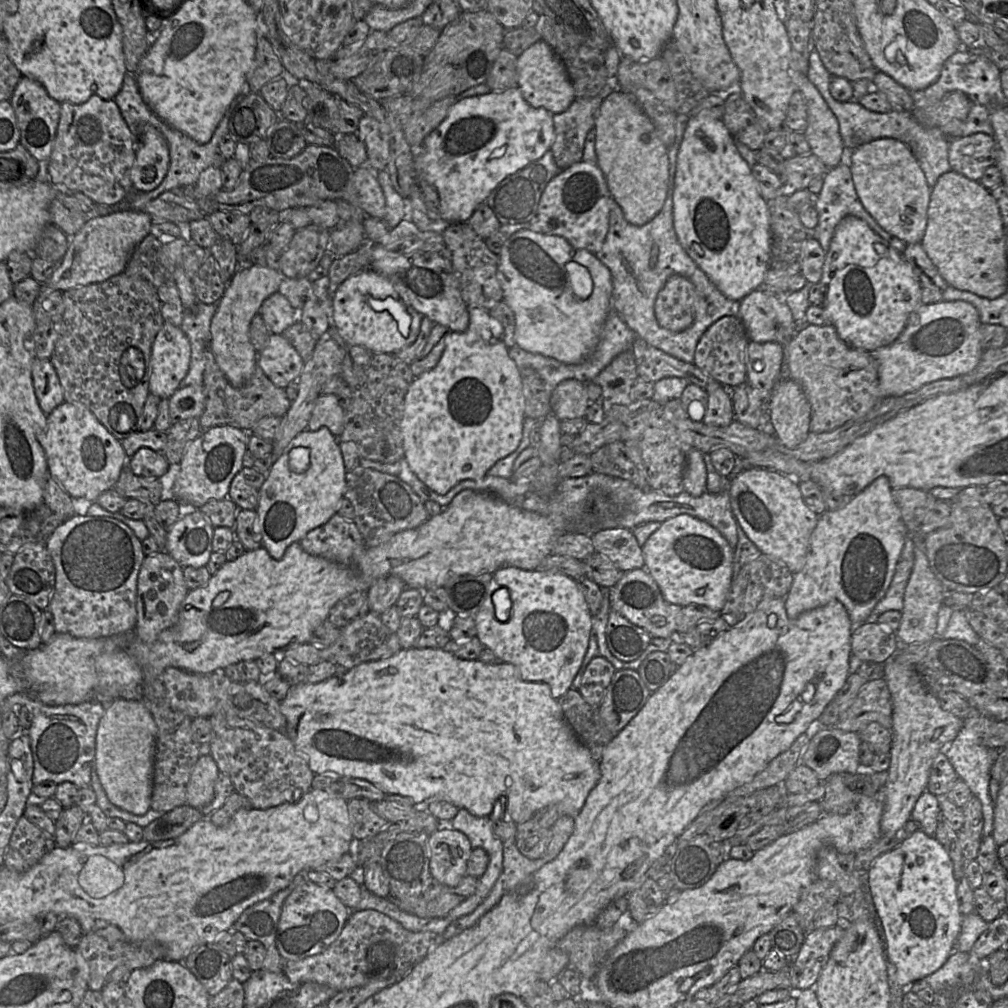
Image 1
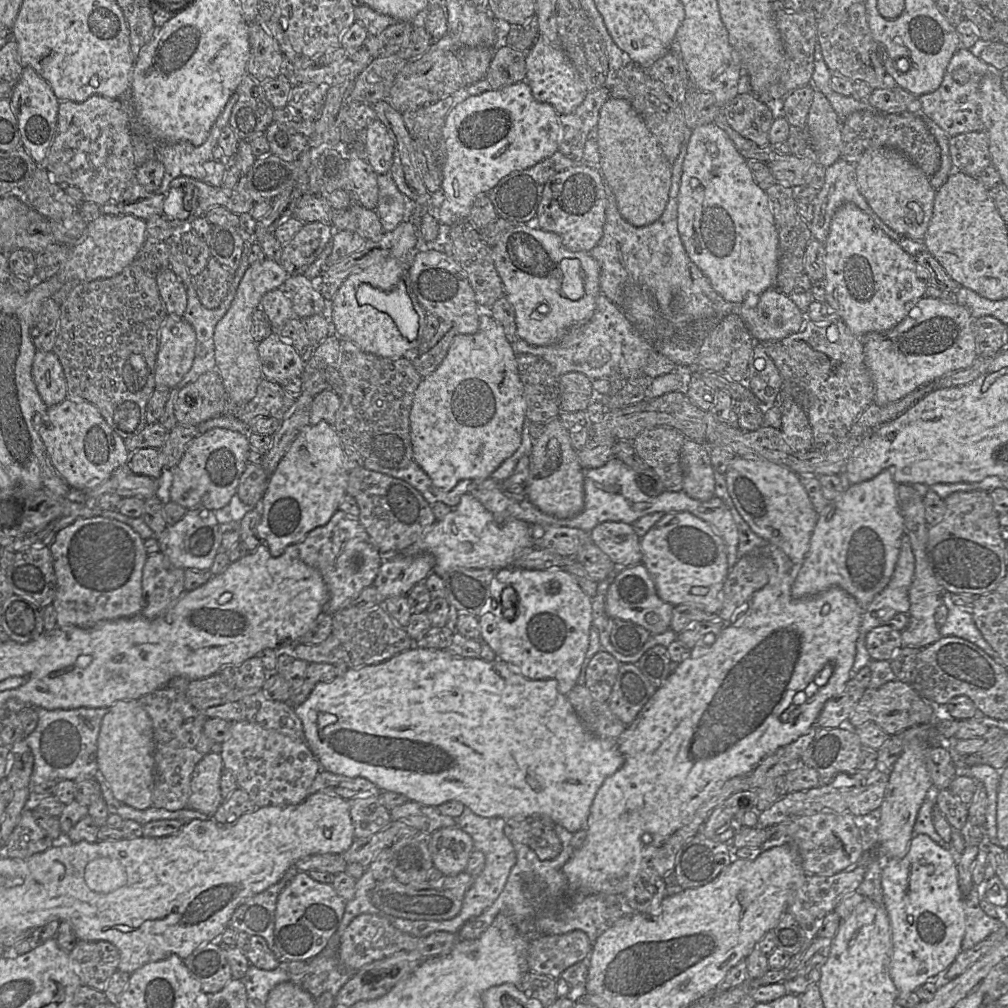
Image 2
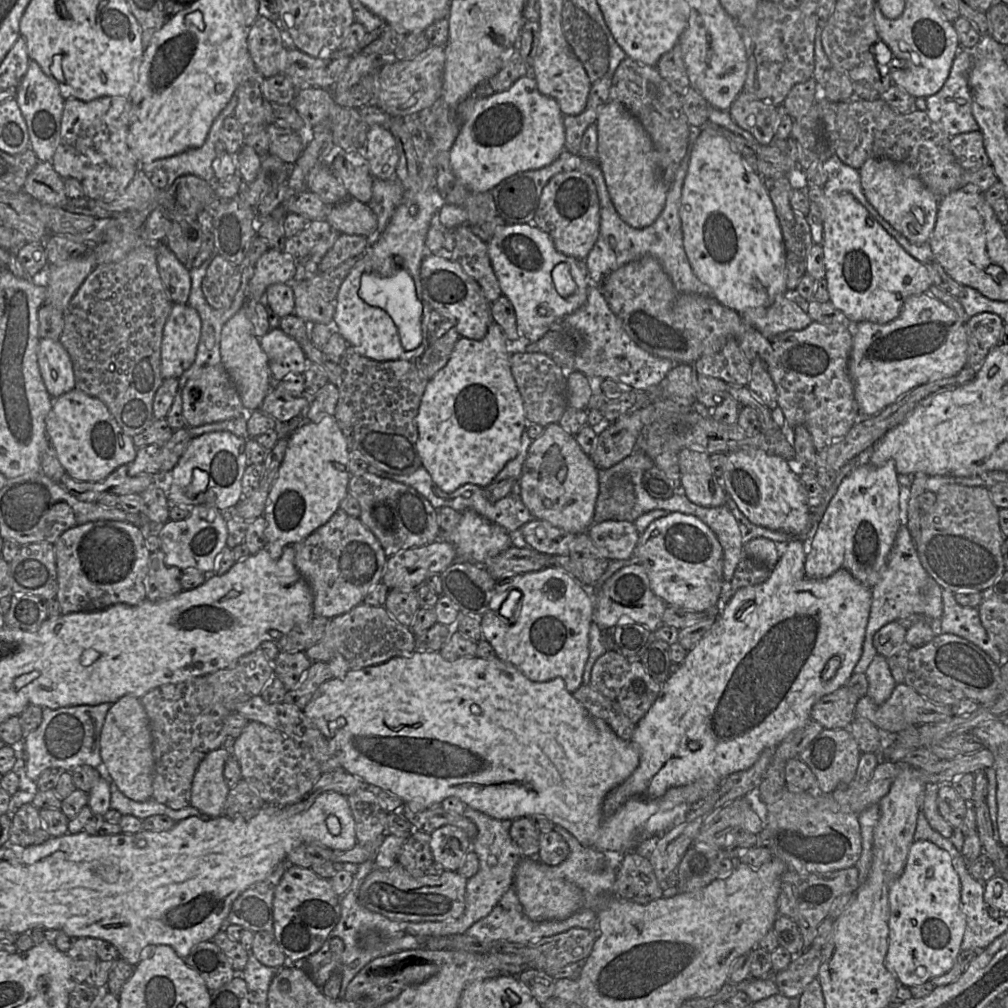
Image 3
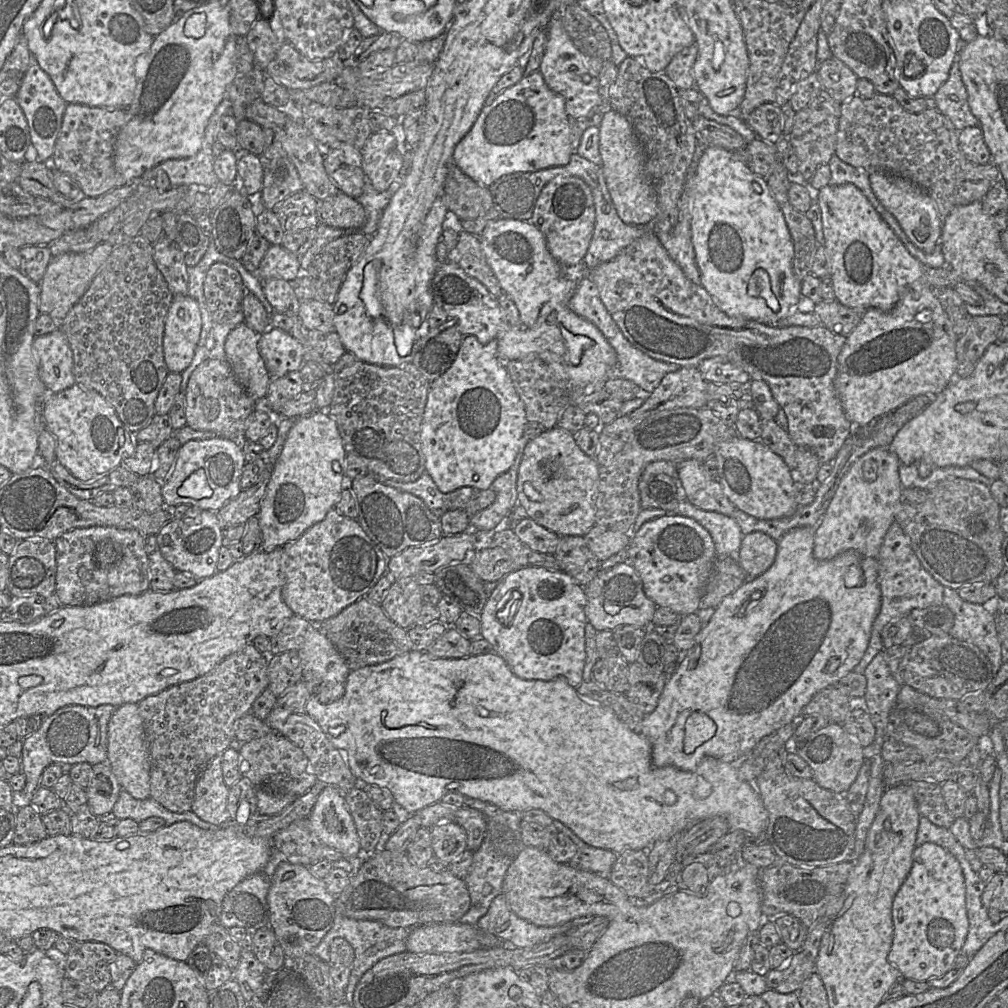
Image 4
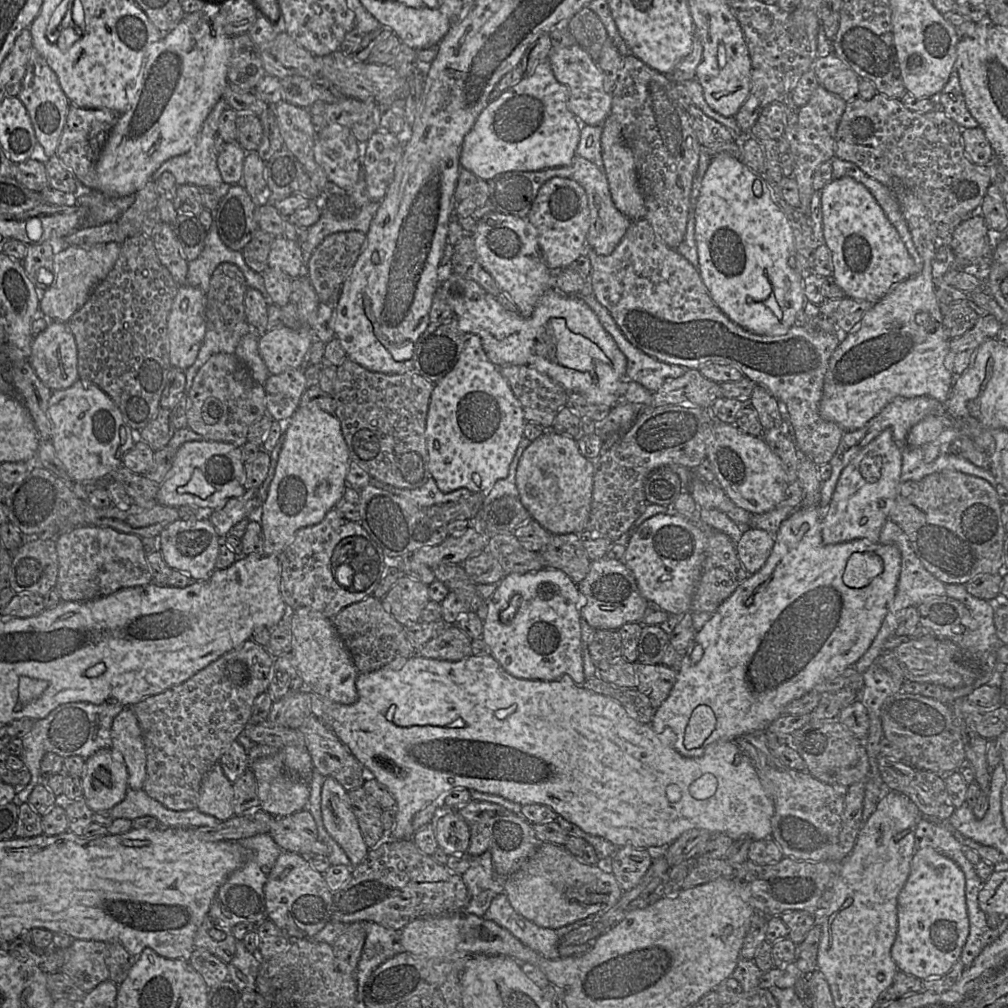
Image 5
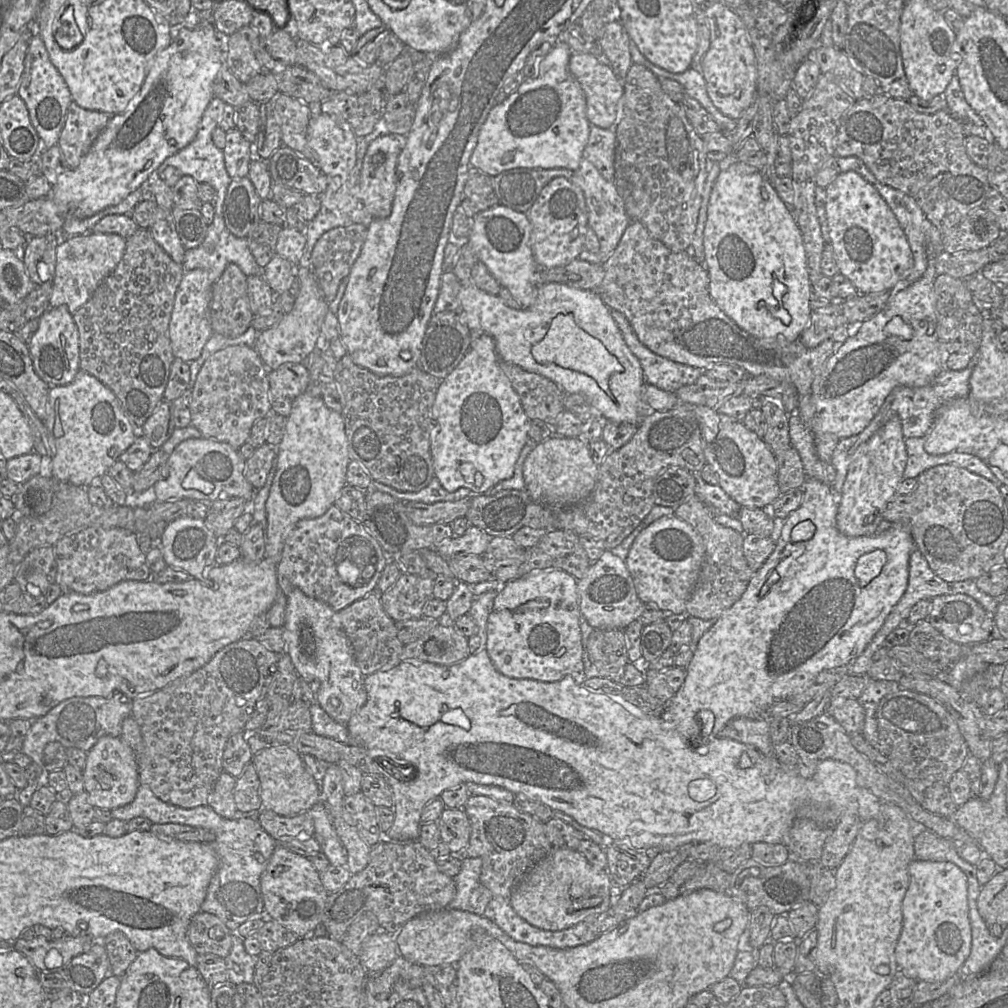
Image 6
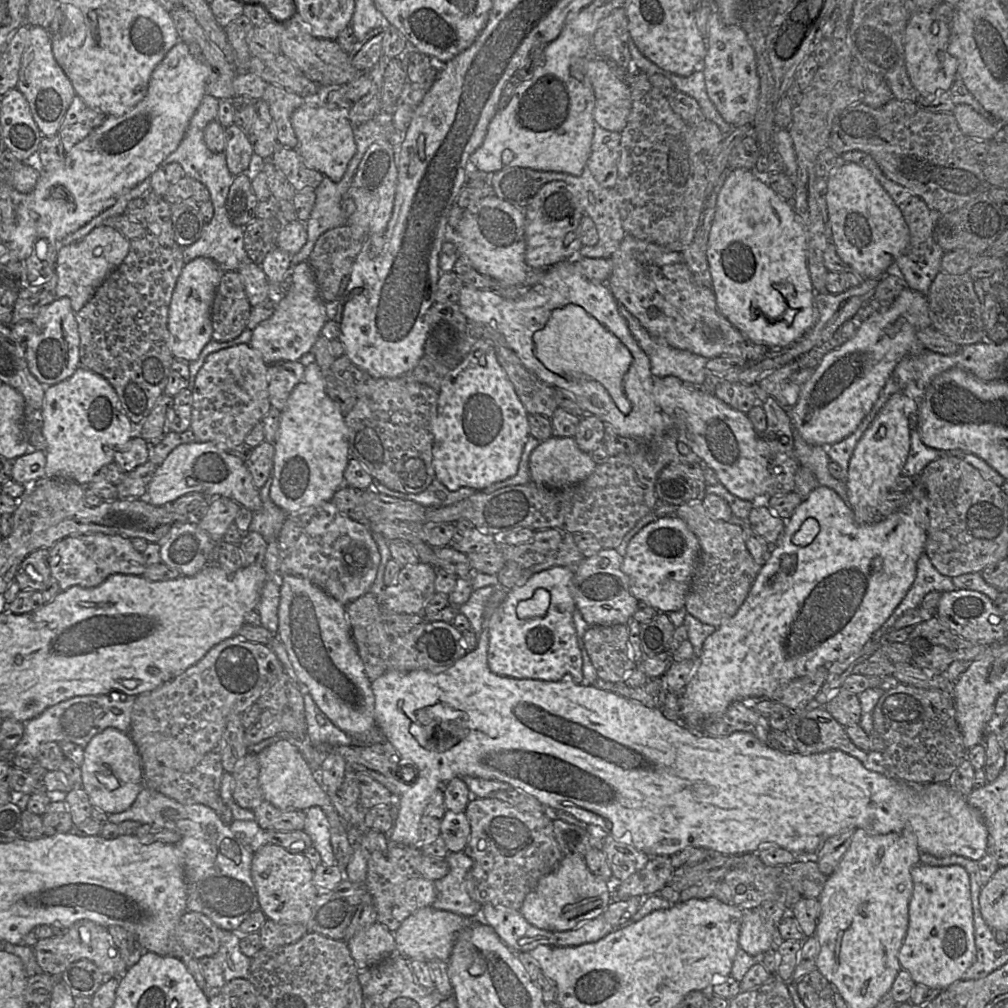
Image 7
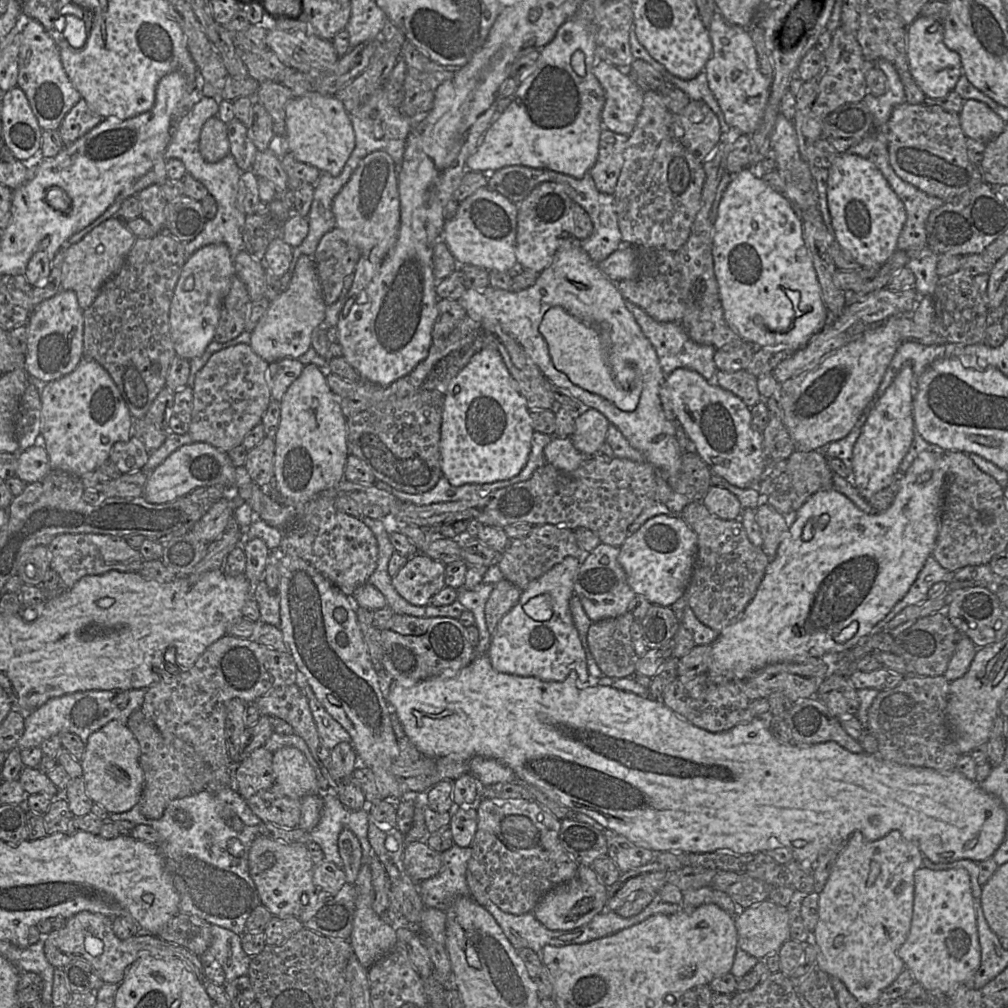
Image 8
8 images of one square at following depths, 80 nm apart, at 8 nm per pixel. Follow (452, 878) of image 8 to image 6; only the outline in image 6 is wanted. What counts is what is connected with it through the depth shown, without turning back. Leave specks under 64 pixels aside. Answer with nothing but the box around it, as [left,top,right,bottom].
[448,858,493,916]

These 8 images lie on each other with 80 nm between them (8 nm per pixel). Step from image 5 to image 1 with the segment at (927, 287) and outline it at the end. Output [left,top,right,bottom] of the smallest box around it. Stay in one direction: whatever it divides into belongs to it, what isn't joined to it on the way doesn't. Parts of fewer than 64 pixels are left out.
[842,139,984,398]

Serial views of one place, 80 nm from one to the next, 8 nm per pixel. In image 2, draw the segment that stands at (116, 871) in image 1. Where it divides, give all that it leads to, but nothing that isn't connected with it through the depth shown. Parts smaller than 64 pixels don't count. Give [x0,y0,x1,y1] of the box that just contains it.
[84,857,126,893]

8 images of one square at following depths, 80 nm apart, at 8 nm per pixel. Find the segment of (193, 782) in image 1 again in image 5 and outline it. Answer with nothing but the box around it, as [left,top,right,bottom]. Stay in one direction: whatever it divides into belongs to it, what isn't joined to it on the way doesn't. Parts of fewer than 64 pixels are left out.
[197,763,235,822]

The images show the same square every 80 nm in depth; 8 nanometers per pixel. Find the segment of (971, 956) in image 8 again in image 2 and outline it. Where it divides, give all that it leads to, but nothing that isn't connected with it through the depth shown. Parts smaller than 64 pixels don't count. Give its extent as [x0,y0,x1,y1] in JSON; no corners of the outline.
[881,834,965,997]

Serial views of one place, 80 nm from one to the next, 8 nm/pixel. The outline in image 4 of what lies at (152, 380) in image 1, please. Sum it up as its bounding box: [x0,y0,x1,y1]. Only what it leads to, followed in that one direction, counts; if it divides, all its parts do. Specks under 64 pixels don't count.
[163,294,202,373]

